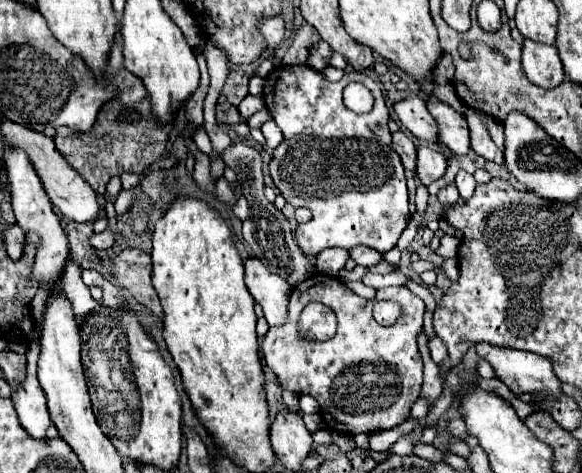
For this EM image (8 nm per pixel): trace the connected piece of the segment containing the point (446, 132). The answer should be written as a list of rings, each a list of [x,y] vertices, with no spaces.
[[[429,97],[427,109],[439,125],[439,139],[455,153],[465,155],[469,147],[469,125],[463,115],[455,113],[447,103],[439,101],[437,97]]]

